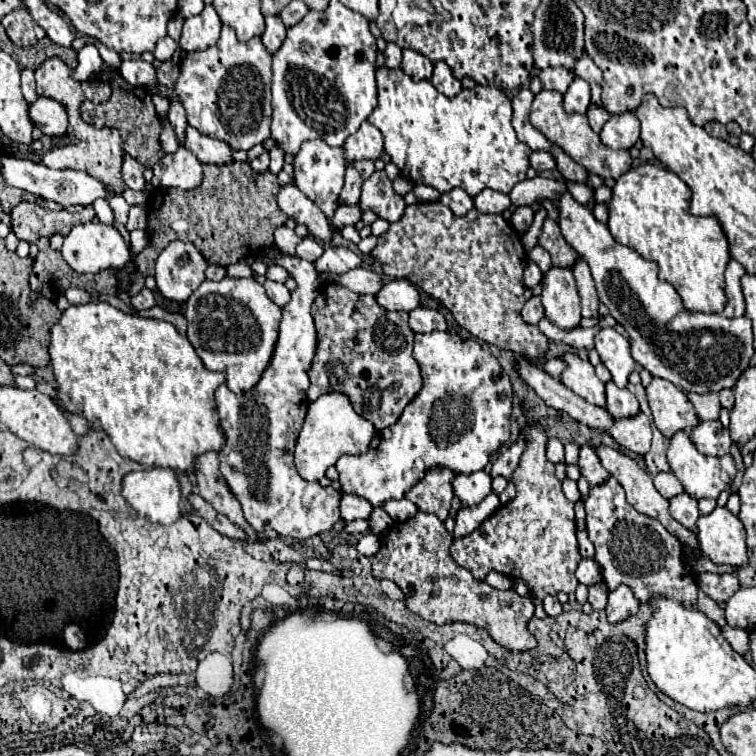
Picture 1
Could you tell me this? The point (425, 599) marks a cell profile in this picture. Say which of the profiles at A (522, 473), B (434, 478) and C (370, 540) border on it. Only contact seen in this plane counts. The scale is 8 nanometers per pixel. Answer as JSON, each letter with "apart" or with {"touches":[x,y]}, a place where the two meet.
{"A":{"touches":[461,565]},"B":{"touches":[432,513]},"C":{"touches":[377,550]}}

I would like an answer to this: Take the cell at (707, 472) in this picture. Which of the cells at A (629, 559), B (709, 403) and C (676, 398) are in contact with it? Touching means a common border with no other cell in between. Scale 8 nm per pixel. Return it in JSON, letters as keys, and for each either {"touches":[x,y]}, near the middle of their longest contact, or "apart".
{"A":"apart","B":"apart","C":{"touches":[678,431]}}

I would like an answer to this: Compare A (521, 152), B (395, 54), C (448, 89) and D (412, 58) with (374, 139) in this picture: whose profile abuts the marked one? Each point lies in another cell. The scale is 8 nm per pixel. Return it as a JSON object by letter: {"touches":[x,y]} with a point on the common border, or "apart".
{"A":{"touches":[379,131]},"B":"apart","C":"apart","D":"apart"}

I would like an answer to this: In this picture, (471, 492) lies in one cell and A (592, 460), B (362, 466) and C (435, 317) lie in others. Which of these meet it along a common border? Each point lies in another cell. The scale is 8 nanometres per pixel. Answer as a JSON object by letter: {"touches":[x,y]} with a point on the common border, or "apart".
{"A":"apart","B":{"touches":[470,473]},"C":"apart"}

